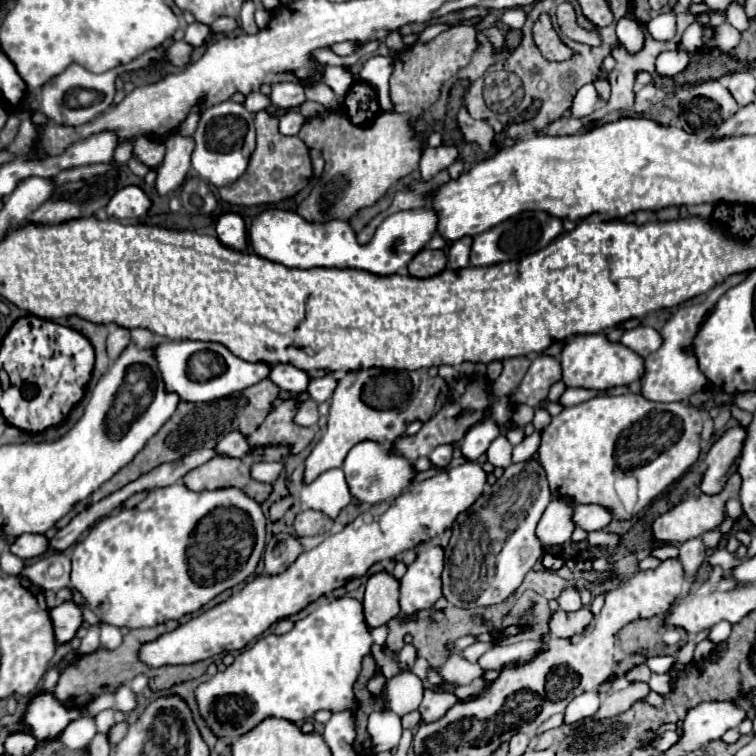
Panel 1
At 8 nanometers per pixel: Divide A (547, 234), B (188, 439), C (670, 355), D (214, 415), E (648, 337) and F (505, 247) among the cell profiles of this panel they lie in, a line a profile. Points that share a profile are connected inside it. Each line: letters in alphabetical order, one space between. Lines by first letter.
A F
B D
C
E

